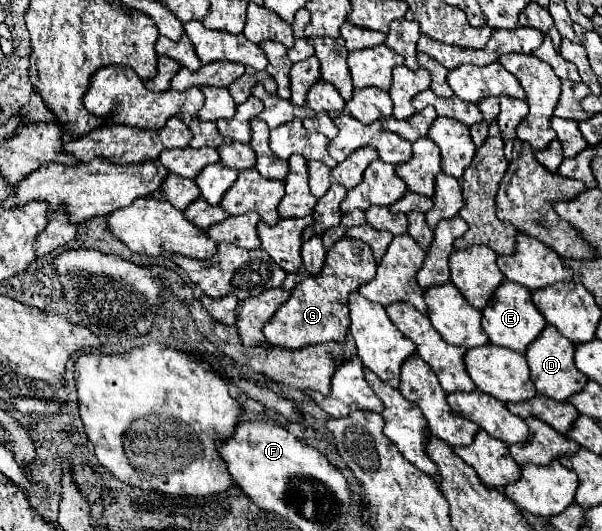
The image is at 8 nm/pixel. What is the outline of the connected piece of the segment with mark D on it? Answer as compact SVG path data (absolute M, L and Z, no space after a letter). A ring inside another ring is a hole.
M547 325L541 331L541 335L527 347L525 357L529 361L531 379L539 395L545 395L555 401L567 401L571 395L579 393L585 387L585 375L575 367L573 353L575 353L573 343L567 337L563 337L553 325Z

